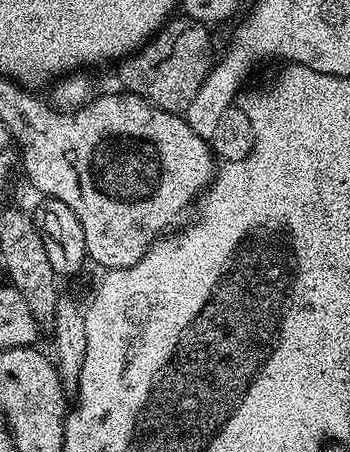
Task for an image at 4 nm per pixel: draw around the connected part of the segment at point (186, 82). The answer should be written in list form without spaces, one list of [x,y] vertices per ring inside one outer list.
[[[171,18],[161,30],[150,37],[133,56],[127,56],[117,65],[118,80],[123,89],[142,96],[165,112],[184,114],[196,90],[204,82],[212,67],[210,60],[211,29],[198,20]]]

